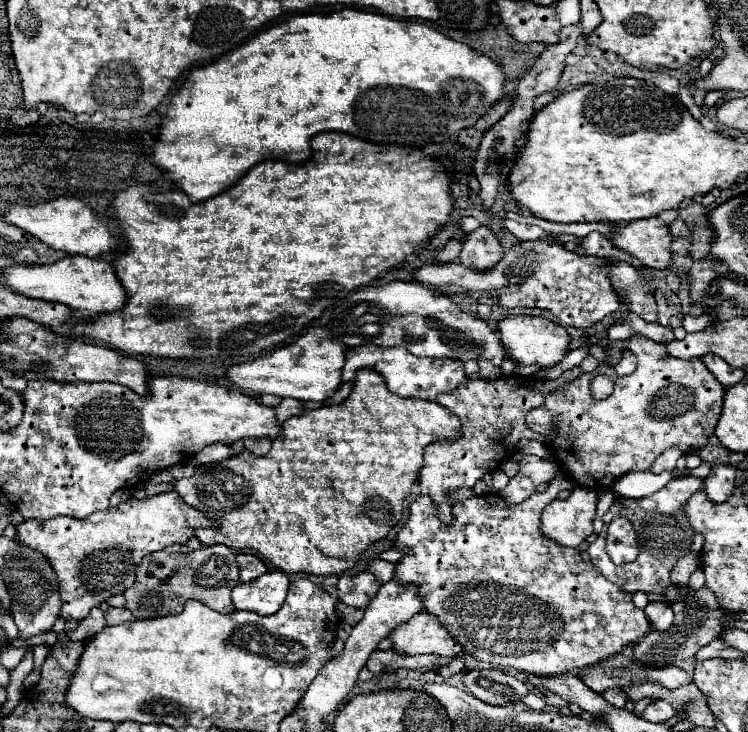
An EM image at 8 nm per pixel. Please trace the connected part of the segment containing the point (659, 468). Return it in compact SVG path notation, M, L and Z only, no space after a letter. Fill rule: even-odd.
M667 448L663 454L659 454L659 458L653 462L651 466L651 472L663 472L663 470L673 470L675 468L675 462L679 460L683 452L679 448Z

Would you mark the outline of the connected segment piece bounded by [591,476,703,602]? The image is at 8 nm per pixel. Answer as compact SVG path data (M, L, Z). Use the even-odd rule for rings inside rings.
M681 476L671 480L667 486L663 486L659 492L645 496L645 498L621 498L615 500L615 504L607 510L605 514L605 524L609 524L613 518L623 516L627 518L633 526L635 532L639 534L639 540L645 542L645 546L639 546L639 556L631 564L613 564L611 558L605 554L603 546L591 546L591 560L593 564L603 572L603 576L623 588L625 592L633 594L637 590L649 592L651 600L659 602L675 602L677 600L677 585L673 584L670 579L671 568L675 562L689 552L689 546L693 542L693 530L689 526L689 520L683 516L681 506L691 498L693 492L703 488L703 480L695 476Z

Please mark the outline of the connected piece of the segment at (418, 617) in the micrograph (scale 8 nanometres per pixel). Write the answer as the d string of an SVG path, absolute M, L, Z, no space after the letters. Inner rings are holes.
M419 612L409 622L395 628L389 634L389 640L393 642L393 652L399 656L439 654L453 658L463 652L451 634L427 612Z

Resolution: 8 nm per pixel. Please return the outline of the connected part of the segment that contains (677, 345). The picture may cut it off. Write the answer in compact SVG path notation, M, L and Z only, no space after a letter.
M693 332L693 334L687 334L683 340L673 340L669 344L671 356L677 356L677 358L701 358L709 350L711 346L705 332Z

